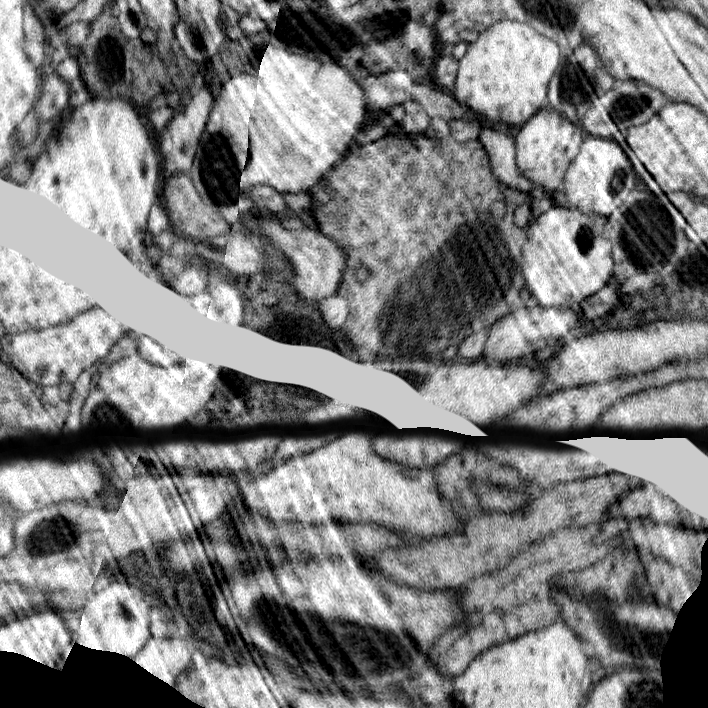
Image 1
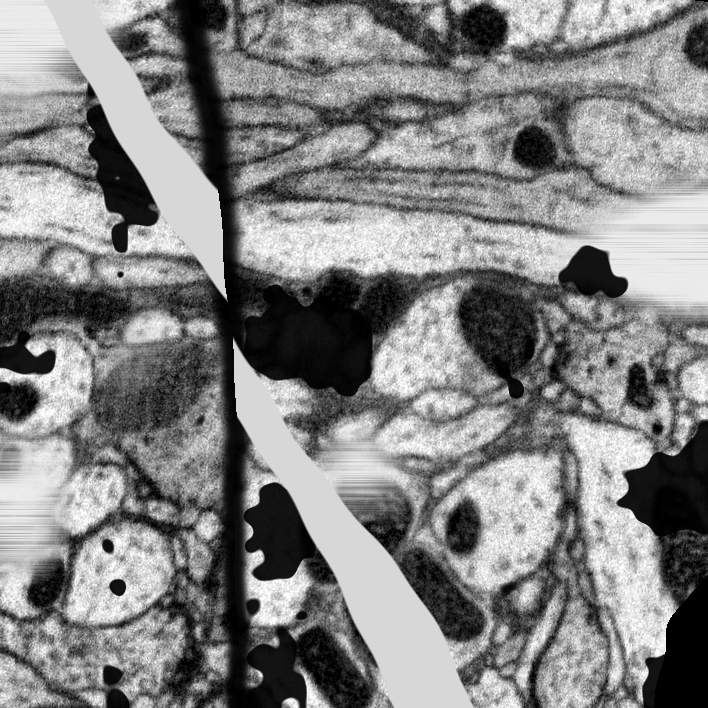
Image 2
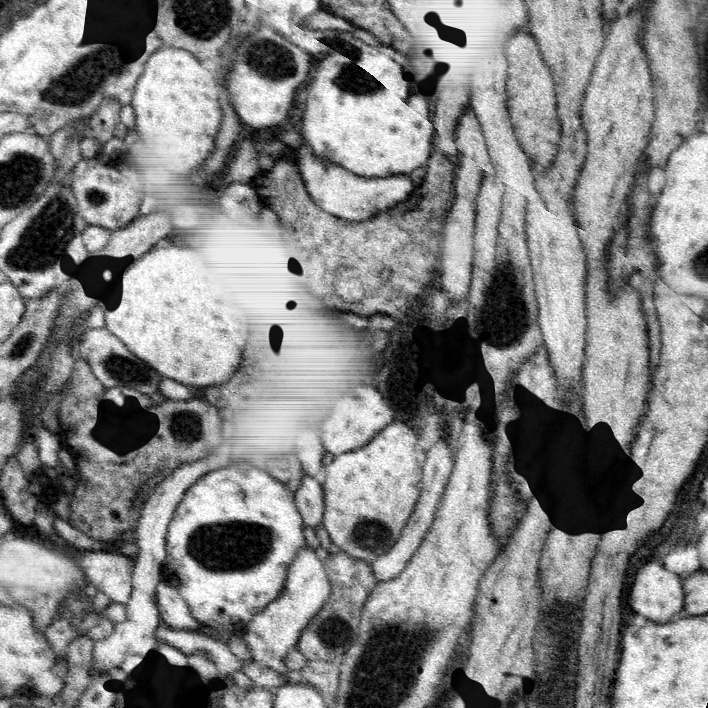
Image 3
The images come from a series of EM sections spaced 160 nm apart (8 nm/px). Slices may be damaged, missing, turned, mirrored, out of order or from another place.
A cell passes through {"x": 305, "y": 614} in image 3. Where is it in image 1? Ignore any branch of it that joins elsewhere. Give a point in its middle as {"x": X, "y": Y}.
{"x": 46, "y": 356}

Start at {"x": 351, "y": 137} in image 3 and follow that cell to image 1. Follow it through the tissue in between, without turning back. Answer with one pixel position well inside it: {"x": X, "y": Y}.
{"x": 568, "y": 257}

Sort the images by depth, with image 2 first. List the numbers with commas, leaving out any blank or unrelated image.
2, 1, 3

